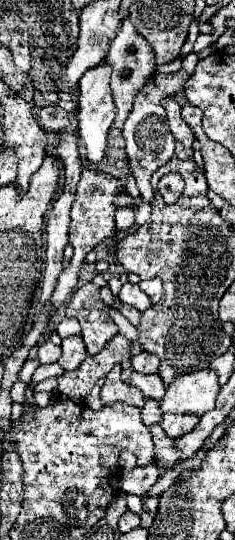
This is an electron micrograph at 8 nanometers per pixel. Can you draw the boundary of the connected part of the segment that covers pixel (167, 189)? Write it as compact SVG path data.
M167 173L167 175L163 175L161 181L159 181L159 193L163 195L163 201L165 201L167 205L175 203L175 201L181 197L183 187L185 187L185 181L181 179L179 173Z

